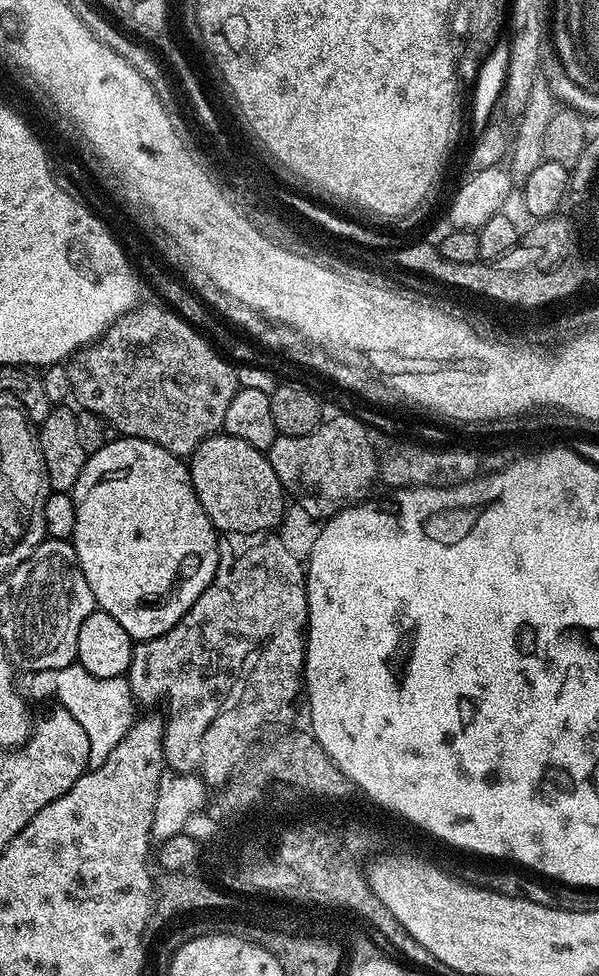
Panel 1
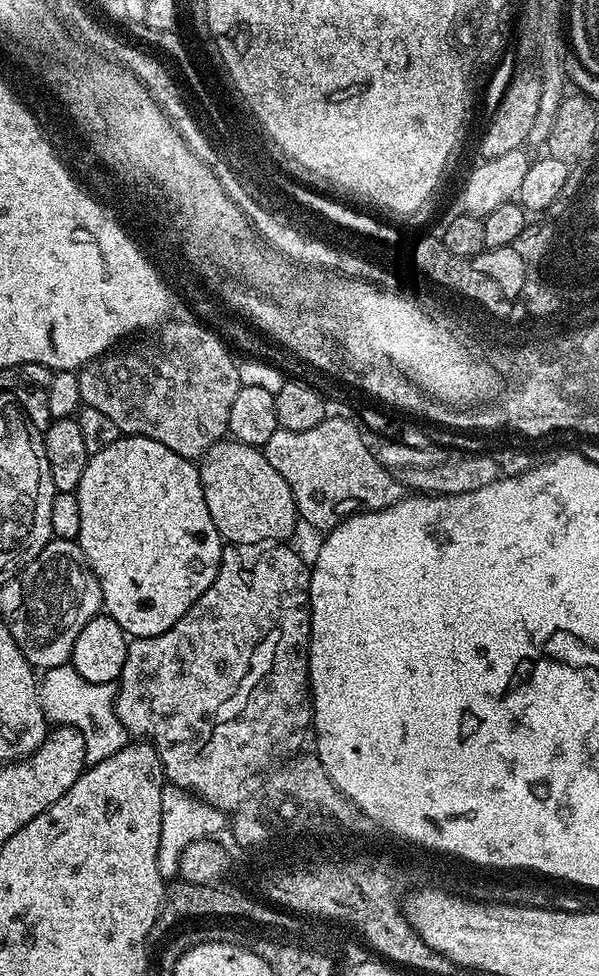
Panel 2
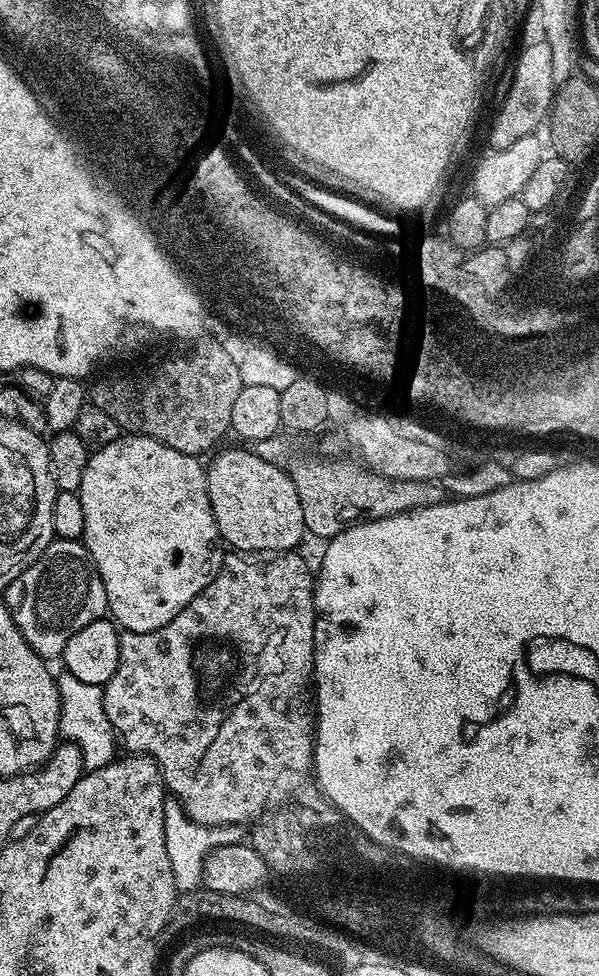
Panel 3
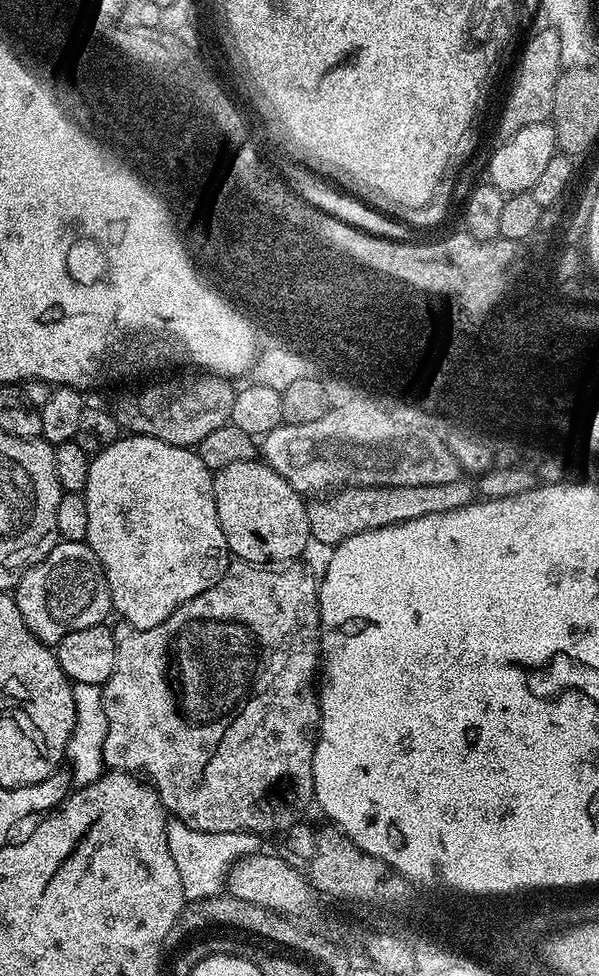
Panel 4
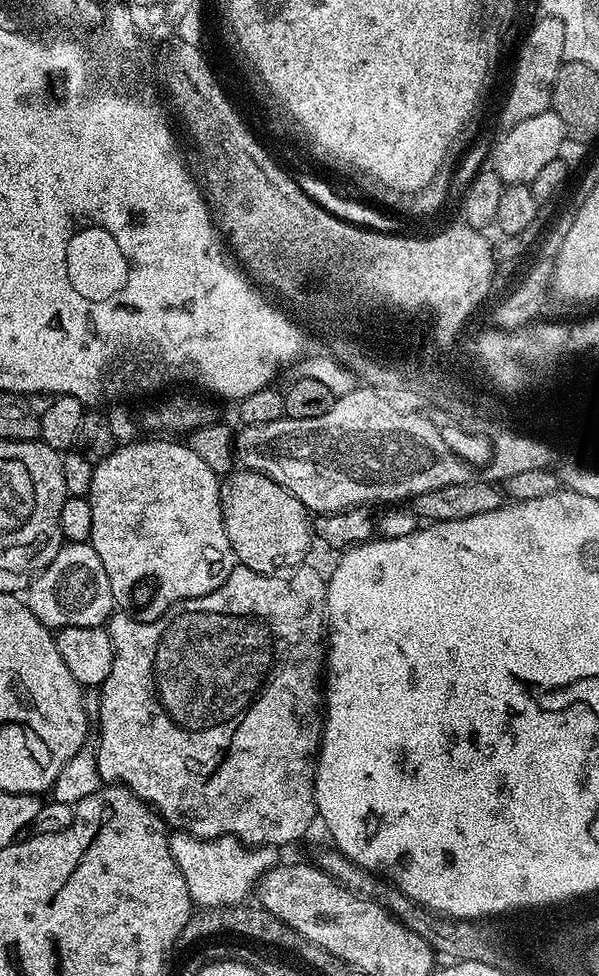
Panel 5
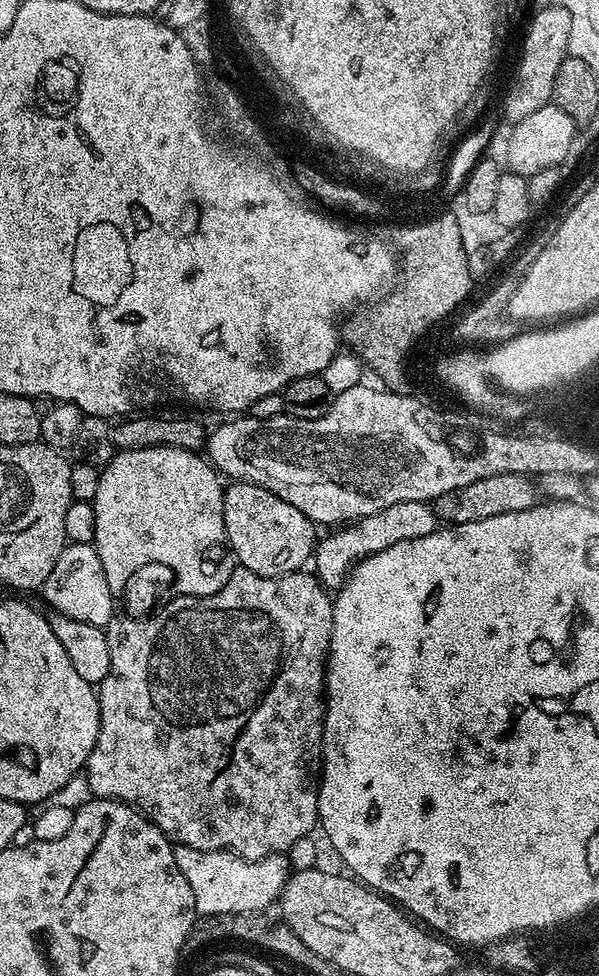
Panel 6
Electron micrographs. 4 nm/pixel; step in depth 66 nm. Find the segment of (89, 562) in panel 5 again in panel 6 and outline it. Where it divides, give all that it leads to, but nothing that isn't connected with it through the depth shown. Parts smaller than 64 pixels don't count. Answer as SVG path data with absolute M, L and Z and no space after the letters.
M68 544L64 547L58 562L54 562L54 570L50 570L50 578L46 578L42 595L55 615L90 622L90 626L107 629L114 615L114 597L107 586L106 570L102 570L102 562L92 544Z

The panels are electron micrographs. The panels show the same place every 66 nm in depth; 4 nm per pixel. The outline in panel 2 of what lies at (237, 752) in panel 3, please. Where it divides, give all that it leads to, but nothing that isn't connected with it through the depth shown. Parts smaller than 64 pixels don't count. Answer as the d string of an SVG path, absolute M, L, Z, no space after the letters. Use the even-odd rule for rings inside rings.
M273 542L270 544L233 544L225 547L220 554L220 565L214 582L200 597L166 630L157 636L137 636L129 643L126 662L122 666L122 674L115 685L115 712L127 735L132 738L143 738L156 749L158 758L164 767L164 774L169 784L175 784L177 788L184 788L197 796L199 800L211 808L223 807L232 810L238 802L240 780L252 772L253 768L259 768L267 763L268 759L276 756L276 753L286 751L298 751L305 747L304 735L309 735L312 728L312 698L308 683L308 642L312 639L312 609L308 607L308 577L309 565L304 564L302 558L294 554L287 543ZM220 716L220 720L230 720L232 724L238 722L234 718L240 718L240 744L214 744L204 746L214 718Z

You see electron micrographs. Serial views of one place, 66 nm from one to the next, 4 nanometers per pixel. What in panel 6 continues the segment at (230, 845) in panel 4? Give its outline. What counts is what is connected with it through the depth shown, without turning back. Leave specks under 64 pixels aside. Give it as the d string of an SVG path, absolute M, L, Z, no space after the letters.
M175 845L178 870L194 890L196 911L200 916L259 912L259 903L280 896L290 875L287 855L267 856L261 860L247 860L236 852L222 850L194 850L190 846Z

